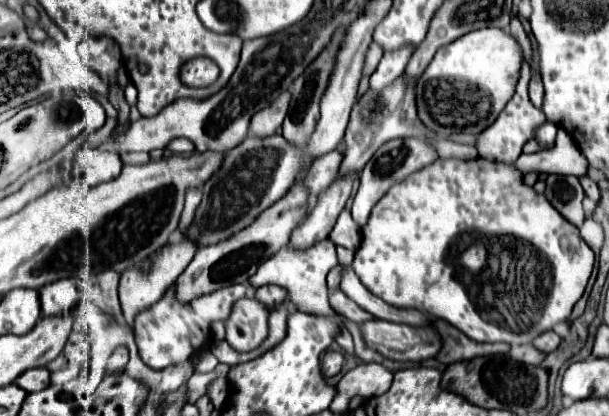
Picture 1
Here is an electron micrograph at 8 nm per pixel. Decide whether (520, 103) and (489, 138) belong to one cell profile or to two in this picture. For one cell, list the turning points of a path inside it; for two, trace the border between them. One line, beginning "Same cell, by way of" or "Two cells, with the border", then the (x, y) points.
Same cell, by way of (506, 124)

